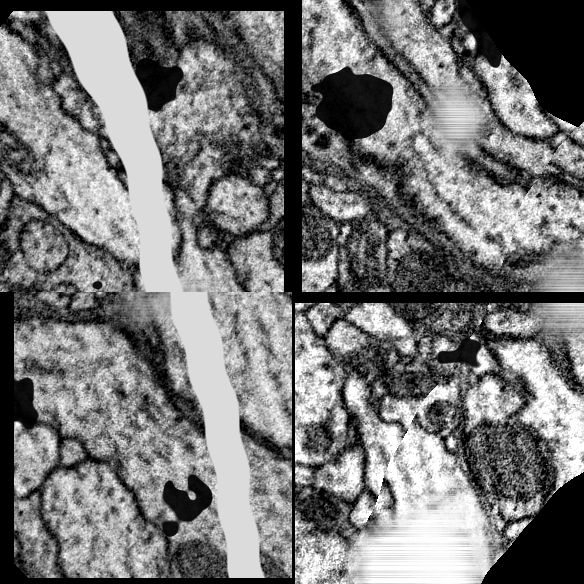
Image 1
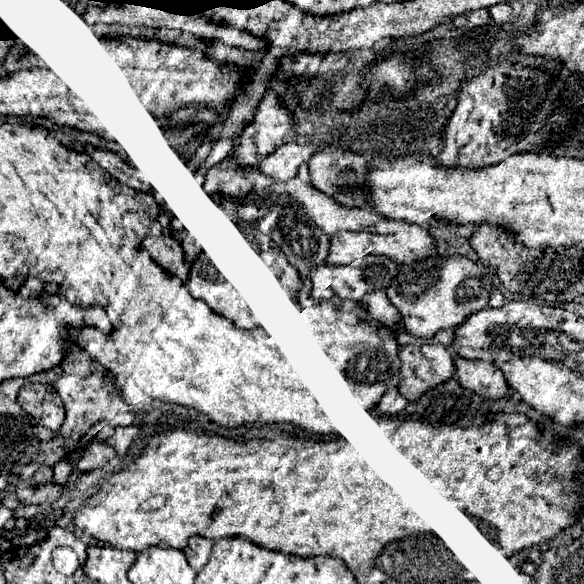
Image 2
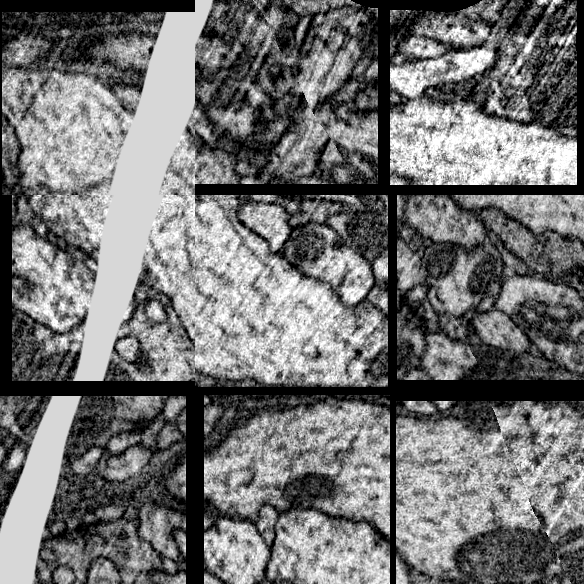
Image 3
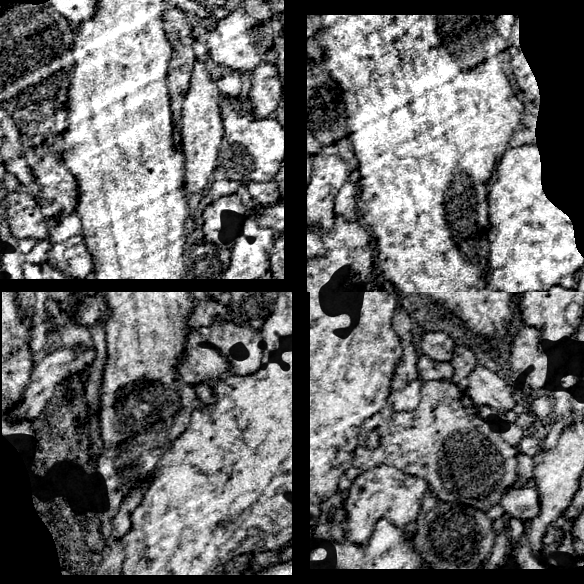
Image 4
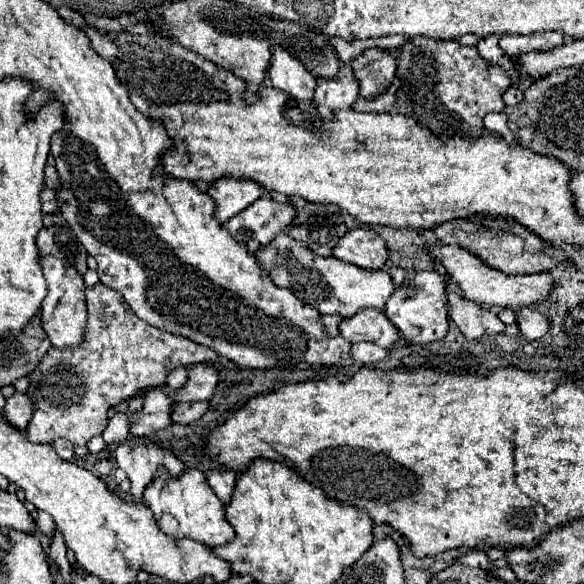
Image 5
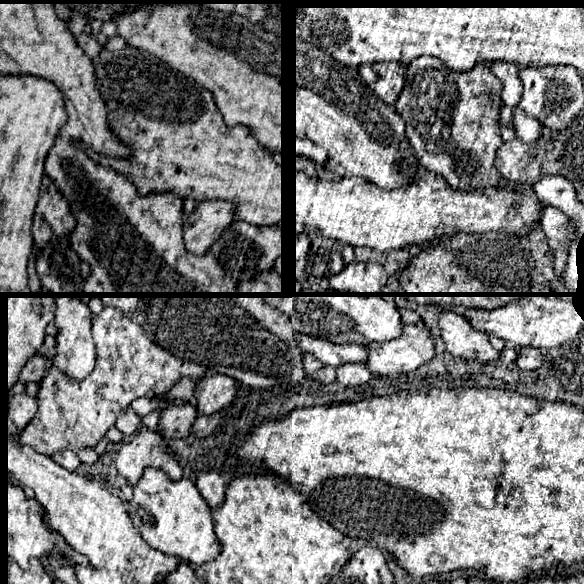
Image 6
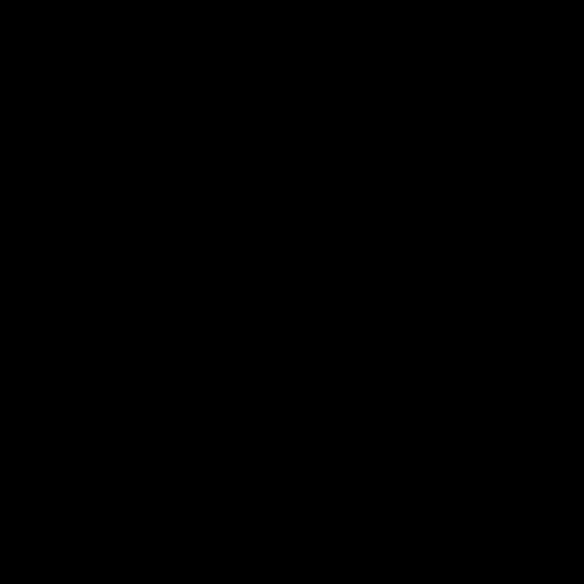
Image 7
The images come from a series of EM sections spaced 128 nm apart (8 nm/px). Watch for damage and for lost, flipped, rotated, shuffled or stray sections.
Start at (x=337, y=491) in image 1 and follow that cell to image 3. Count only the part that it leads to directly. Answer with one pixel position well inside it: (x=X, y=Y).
(x=448, y=360)

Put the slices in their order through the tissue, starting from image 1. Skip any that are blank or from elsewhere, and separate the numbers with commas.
1, 2, 3, 4, 5, 6

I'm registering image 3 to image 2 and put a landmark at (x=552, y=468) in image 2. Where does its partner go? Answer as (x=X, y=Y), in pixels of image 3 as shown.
(x=580, y=463)

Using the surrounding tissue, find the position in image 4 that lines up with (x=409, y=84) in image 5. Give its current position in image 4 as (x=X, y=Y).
(x=49, y=231)

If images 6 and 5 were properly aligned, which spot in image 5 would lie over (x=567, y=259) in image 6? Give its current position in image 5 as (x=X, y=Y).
(x=563, y=219)

